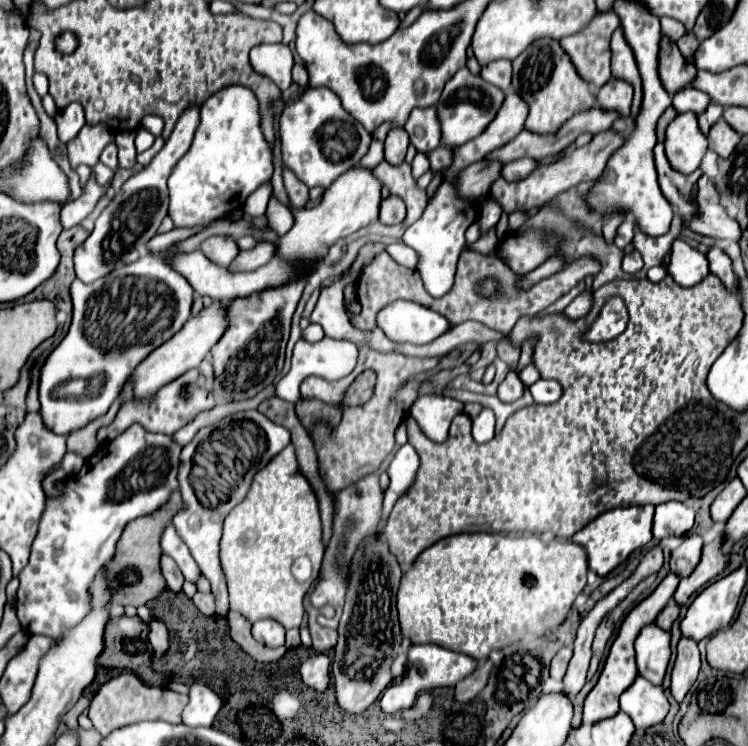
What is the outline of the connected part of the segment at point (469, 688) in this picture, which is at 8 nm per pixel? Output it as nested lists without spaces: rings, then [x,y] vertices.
[[[486,660],[484,666],[480,666],[476,672],[472,672],[470,676],[466,676],[464,680],[460,680],[460,682],[456,684],[454,698],[456,698],[458,702],[468,702],[468,700],[472,700],[472,698],[478,694],[478,690],[486,684],[490,672],[492,672],[492,662]]]

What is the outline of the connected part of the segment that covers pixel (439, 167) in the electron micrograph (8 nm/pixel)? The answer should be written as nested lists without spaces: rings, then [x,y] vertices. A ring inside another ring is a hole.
[[[440,145],[436,150],[428,153],[428,158],[433,172],[445,171],[453,162],[453,153],[451,149]]]

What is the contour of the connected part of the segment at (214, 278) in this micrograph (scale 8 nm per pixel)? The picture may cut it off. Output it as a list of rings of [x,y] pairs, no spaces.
[[[200,250],[176,256],[172,260],[172,266],[176,266],[176,270],[190,282],[190,286],[198,294],[210,296],[214,300],[232,300],[238,296],[248,296],[248,294],[254,294],[256,290],[264,290],[264,286],[276,286],[276,282],[284,282],[284,278],[288,278],[288,262],[278,262],[276,258],[270,260],[266,266],[262,266],[260,270],[230,274],[226,268],[220,268],[220,266],[212,264],[208,258],[204,258],[204,254]]]

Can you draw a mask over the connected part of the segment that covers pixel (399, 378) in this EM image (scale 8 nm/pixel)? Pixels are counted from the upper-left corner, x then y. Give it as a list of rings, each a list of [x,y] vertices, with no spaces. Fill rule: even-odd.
[[[370,348],[360,350],[360,360],[356,368],[336,380],[324,380],[320,376],[308,376],[302,382],[302,396],[304,398],[318,398],[322,402],[328,402],[330,406],[340,406],[342,398],[346,394],[346,388],[352,384],[352,380],[366,368],[372,368],[378,374],[374,396],[364,404],[364,406],[344,406],[342,408],[342,424],[334,430],[328,430],[326,424],[322,424],[322,434],[314,434],[314,446],[318,452],[320,460],[320,470],[324,470],[326,484],[332,492],[338,492],[356,480],[376,472],[384,458],[392,452],[394,448],[394,432],[398,424],[406,418],[408,408],[414,402],[414,392],[410,394],[412,378],[424,370],[432,370],[438,364],[438,358],[410,358],[402,356],[396,352],[390,354],[380,354]]]

